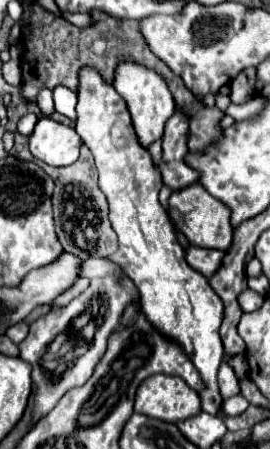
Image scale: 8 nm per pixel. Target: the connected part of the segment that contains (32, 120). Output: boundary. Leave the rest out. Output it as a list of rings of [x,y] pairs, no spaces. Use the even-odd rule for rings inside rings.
[[[28,112],[26,116],[20,118],[16,130],[18,130],[20,134],[30,134],[30,132],[34,132],[34,124],[36,124],[36,120],[38,120],[38,116],[32,114],[32,112]]]

